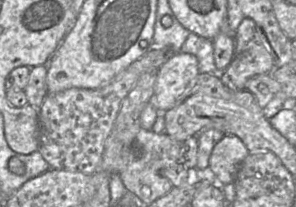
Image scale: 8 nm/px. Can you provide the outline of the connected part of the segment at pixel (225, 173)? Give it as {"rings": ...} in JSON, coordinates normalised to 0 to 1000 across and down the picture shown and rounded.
{"rings":[[[757,652],[716,725],[706,821],[750,884],[791,884],[804,816],[841,739],[807,662]]]}

